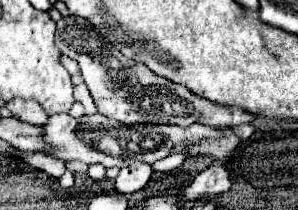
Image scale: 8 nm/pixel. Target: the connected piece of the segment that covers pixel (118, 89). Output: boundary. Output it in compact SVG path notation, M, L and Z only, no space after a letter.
M63 17L61 21L57 21L55 43L63 55L79 63L83 81L87 83L99 113L119 123L125 123L125 125L163 123L163 125L179 125L179 127L203 123L211 127L229 127L229 125L241 125L257 119L253 113L247 113L245 109L215 105L213 101L207 101L205 97L191 93L185 85L177 85L177 83L171 83L169 79L155 75L143 63L123 57L123 53L119 53L105 37L101 37L87 19Z

